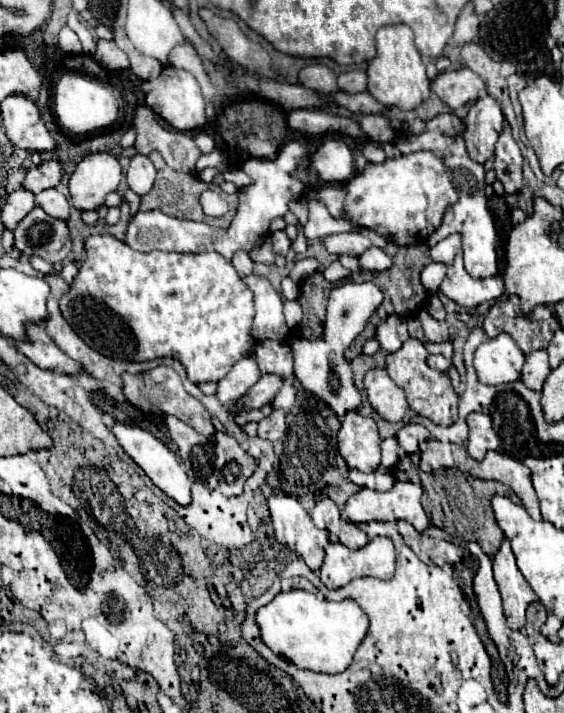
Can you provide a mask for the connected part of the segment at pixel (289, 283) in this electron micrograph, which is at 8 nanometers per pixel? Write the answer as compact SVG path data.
M285 277L285 279L283 279L281 289L283 289L283 297L285 297L287 301L297 299L297 295L299 295L299 285L297 285L291 277Z

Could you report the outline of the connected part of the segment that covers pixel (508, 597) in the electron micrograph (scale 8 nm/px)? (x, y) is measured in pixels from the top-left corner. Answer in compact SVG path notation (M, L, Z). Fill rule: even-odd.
M505 539L497 555L493 557L493 573L503 597L503 611L511 629L525 627L525 611L527 607L537 601L531 585L525 581L523 573L515 563L515 555L511 551L509 541Z

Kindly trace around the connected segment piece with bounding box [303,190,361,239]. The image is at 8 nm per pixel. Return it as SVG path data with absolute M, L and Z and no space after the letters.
M311 190L308 196L309 216L307 225L303 225L303 233L307 239L323 239L323 237L335 235L335 233L347 233L347 231L359 233L361 231L361 227L351 225L345 219L331 219L325 205L317 201L315 190Z

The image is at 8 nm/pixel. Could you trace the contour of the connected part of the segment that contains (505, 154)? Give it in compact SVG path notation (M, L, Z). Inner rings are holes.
M507 123L497 141L497 149L495 149L495 173L507 193L521 191L521 187L523 187L523 157L517 147L517 141L511 137L511 129Z

